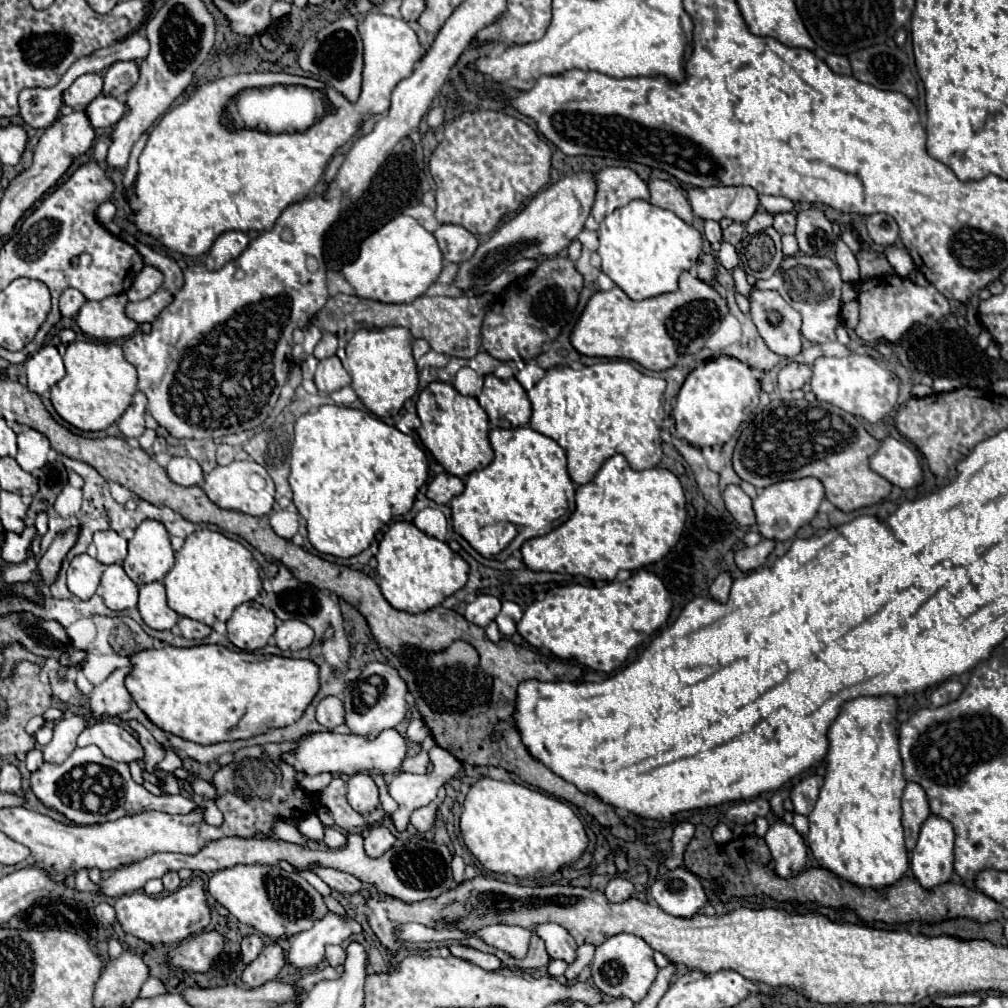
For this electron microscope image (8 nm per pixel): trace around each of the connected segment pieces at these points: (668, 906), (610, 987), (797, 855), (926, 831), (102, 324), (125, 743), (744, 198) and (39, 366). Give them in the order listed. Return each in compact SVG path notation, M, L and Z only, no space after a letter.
M675 868L659 876L651 886L651 896L667 914L683 918L699 914L699 908L707 904L701 882L685 868Z
M617 934L599 944L591 964L591 976L599 992L613 998L625 996L633 1002L639 1002L647 994L649 986L653 984L653 978L657 976L657 970L659 968L653 962L653 948L643 938L633 934Z
M781 818L769 826L765 842L773 854L777 876L789 878L807 866L807 846L803 836Z
M929 814L929 818L923 822L923 826L919 830L917 844L911 852L911 868L913 868L915 878L921 882L921 886L933 888L951 878L951 874L953 874L953 840L955 840L953 824L937 814Z
M115 294L99 302L85 302L77 314L77 324L93 338L129 338L139 328L139 324L125 314L127 302L127 294Z
M111 720L95 722L79 734L77 746L83 748L89 744L99 746L107 758L113 758L117 762L129 764L133 760L143 760L143 746L127 730Z
M751 186L691 188L687 198L698 217L718 222L731 218L746 223L759 206L759 196Z
M53 344L43 346L31 358L27 358L25 368L27 368L27 388L39 396L65 376L61 354Z

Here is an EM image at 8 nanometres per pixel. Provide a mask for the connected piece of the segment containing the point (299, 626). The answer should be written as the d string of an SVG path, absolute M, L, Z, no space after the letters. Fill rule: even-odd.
M285 620L277 626L275 644L281 650L301 650L313 642L313 630L301 620Z

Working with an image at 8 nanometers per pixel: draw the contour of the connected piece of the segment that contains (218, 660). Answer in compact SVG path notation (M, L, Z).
M217 644L193 648L165 646L161 650L143 650L141 654L135 654L133 672L127 676L125 686L137 706L161 730L197 744L217 744L225 740L259 736L271 728L283 728L297 722L319 690L319 666L311 660L271 654L245 658L243 652L233 652Z

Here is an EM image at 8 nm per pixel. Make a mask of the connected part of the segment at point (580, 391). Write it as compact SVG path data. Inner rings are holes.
M613 360L573 370L557 366L529 390L533 406L529 426L553 438L567 452L569 476L575 484L595 478L601 464L613 454L623 454L633 470L655 468L661 462L661 420L665 380L645 376L629 362Z

